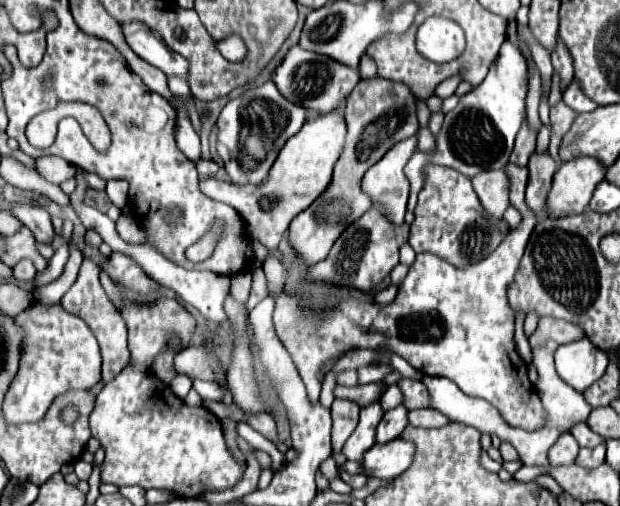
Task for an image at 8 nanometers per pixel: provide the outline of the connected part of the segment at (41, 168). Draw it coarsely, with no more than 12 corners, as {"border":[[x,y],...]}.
{"border":[[55,156],[37,158],[35,168],[45,180],[61,184],[75,168]]}

